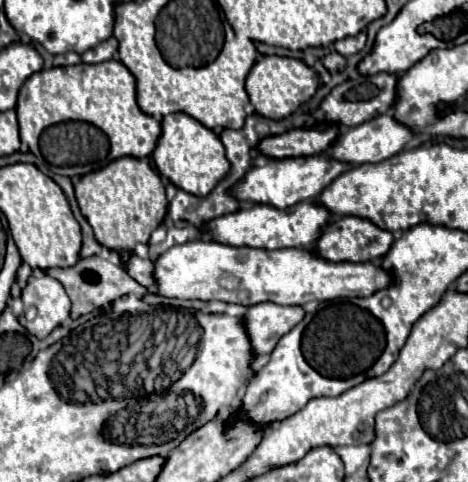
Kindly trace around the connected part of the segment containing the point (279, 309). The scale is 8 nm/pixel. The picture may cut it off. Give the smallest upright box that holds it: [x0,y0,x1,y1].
[243,303,303,357]

